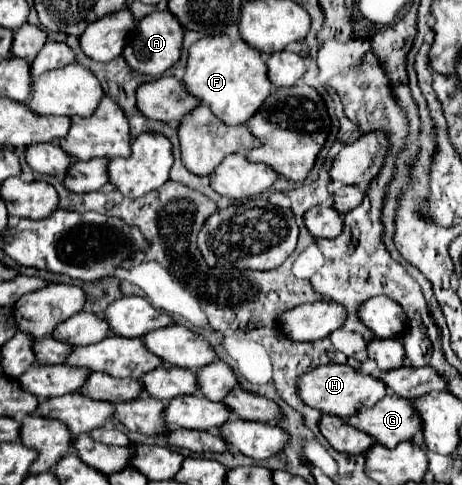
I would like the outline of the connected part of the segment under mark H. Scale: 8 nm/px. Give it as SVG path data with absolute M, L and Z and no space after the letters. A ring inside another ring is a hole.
M321 365L317 369L299 375L297 393L301 401L307 403L309 407L345 419L347 415L353 415L359 407L373 407L379 399L387 395L387 387L383 387L383 383L379 383L377 377L361 375L349 365Z

